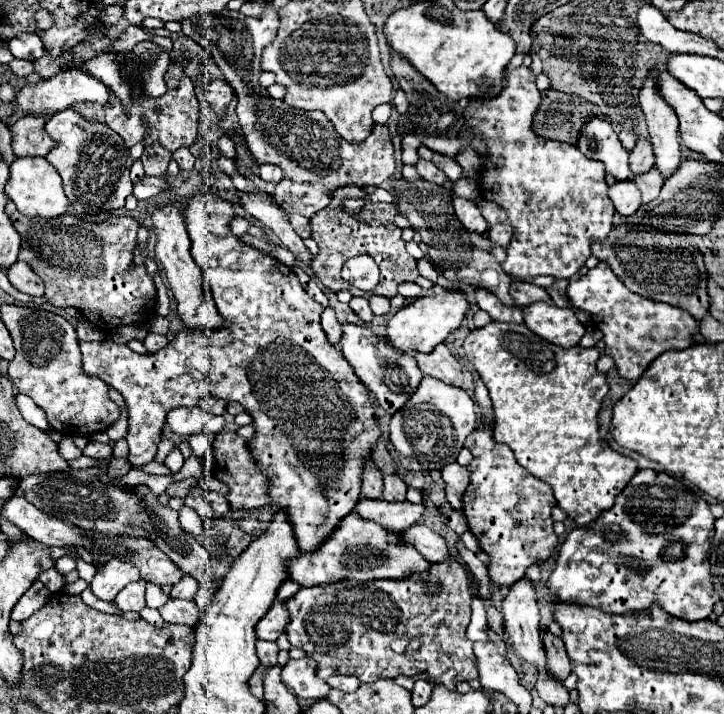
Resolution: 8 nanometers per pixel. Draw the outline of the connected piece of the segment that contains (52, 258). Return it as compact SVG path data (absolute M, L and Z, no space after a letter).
M12 201L6 205L6 213L22 237L18 261L28 263L42 277L52 305L76 307L102 331L120 325L144 325L154 317L156 287L152 277L144 265L130 271L138 231L136 219L114 215L96 225L66 213L54 219L24 217Z

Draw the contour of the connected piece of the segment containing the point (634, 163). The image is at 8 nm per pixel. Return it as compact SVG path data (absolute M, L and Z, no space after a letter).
M640 139L630 153L630 175L640 177L648 173L654 167L654 153L652 153L652 143Z

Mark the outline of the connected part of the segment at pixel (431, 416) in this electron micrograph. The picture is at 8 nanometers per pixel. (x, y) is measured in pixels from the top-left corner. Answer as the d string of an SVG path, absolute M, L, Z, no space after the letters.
M424 377L420 389L408 399L408 405L400 409L390 421L390 443L404 457L418 459L426 467L444 467L454 463L464 439L476 429L478 409L464 389L444 385L434 377Z

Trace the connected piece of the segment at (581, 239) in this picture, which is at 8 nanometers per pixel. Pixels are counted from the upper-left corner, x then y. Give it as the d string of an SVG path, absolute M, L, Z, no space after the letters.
M522 65L508 73L506 87L502 93L494 99L482 101L476 105L476 101L470 101L464 109L464 121L472 129L472 141L466 143L460 135L456 137L432 137L432 135L420 135L418 131L412 131L428 149L442 153L446 157L456 157L462 153L468 145L486 157L482 169L480 169L480 183L486 201L494 201L500 205L514 227L514 239L512 245L508 245L506 261L502 263L502 269L516 277L536 277L536 275L550 275L554 279L570 279L574 273L584 267L586 259L590 257L590 243L602 241L606 233L612 229L612 215L614 205L608 197L608 185L604 181L604 165L598 161L592 161L584 157L574 145L558 143L552 139L542 139L536 133L532 133L532 119L540 105L540 91L534 83L534 73L530 67Z

